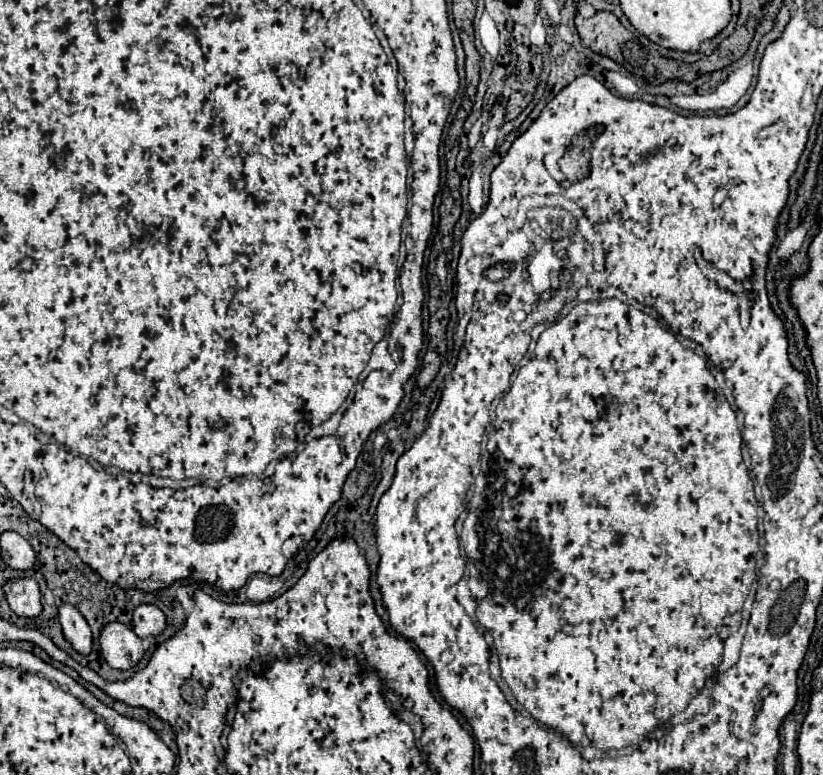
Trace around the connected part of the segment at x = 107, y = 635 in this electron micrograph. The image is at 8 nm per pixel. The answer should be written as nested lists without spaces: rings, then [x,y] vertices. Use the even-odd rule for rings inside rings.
[[[108,622],[102,628],[100,650],[102,650],[102,658],[114,670],[134,668],[144,656],[140,638],[134,634],[132,628],[124,626],[120,622]]]

